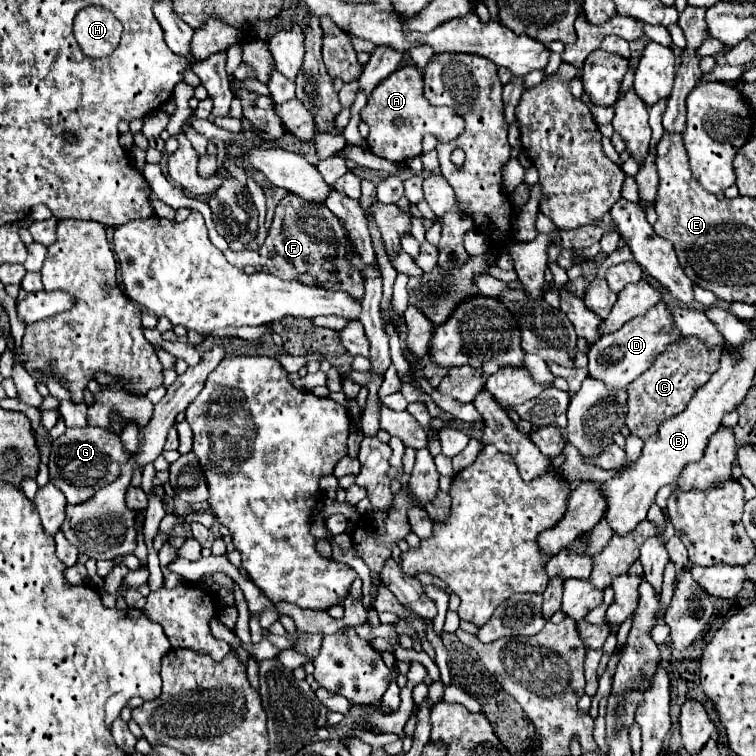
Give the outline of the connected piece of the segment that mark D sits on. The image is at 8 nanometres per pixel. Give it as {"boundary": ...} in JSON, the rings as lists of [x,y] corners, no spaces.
{"boundary":[[[660,303],[656,309],[630,319],[616,333],[608,333],[594,343],[588,351],[588,375],[602,381],[608,389],[628,389],[628,385],[652,365],[666,345],[676,339],[680,339],[680,333],[672,329],[672,319],[668,317],[666,305]]]}

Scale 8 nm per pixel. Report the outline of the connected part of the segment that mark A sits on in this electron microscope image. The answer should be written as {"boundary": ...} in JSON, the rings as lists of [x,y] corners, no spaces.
{"boundary":[[[406,65],[396,69],[378,85],[378,89],[372,91],[372,97],[362,109],[362,119],[370,125],[370,135],[366,141],[374,155],[402,163],[420,155],[424,135],[434,135],[438,141],[452,141],[464,131],[464,121],[460,121],[460,115],[456,115],[454,109],[430,105],[424,99],[422,89],[422,71],[414,65]]]}

